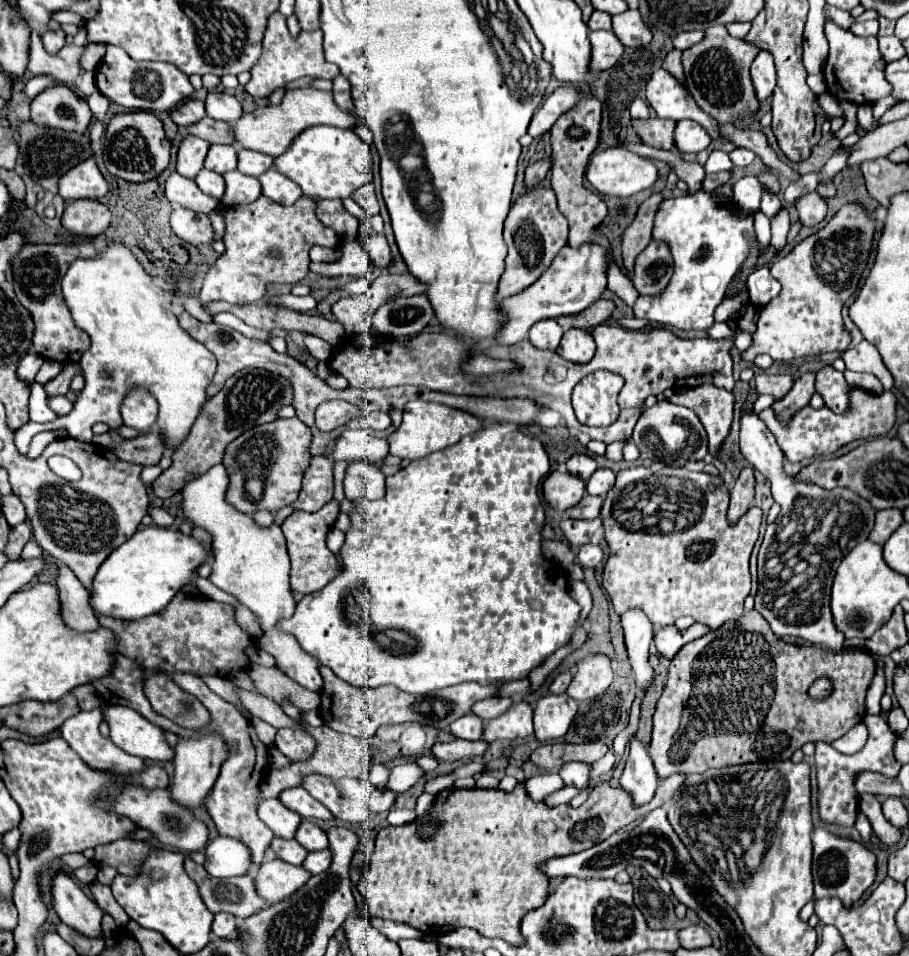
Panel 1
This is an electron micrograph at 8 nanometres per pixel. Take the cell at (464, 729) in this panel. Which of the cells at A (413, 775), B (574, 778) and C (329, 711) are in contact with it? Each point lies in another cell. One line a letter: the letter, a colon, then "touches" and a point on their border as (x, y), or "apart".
A: apart
B: apart
C: touches (458, 718)

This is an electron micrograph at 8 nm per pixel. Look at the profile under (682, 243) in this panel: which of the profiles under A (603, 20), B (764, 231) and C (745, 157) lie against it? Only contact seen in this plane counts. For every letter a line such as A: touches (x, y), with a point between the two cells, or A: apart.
A: apart
B: touches (754, 227)
C: apart

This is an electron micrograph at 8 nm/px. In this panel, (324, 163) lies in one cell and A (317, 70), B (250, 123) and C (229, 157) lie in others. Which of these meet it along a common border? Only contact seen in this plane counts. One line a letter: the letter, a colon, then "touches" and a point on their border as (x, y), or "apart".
A: apart
B: touches (311, 127)
C: apart

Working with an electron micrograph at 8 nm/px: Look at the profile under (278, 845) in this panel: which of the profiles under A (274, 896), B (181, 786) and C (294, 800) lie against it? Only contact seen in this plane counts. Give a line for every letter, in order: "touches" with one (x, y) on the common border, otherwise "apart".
A: touches (286, 861)
B: apart
C: apart

